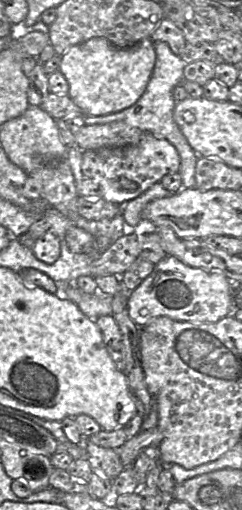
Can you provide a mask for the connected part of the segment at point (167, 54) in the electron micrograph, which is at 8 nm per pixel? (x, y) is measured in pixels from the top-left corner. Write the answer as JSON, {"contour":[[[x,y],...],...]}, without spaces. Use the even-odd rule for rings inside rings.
{"contour":[[[154,41],[154,48],[156,53],[155,66],[147,87],[138,101],[131,107],[116,113],[101,116],[84,114],[84,122],[86,125],[95,125],[123,121],[130,126],[139,128],[143,132],[150,132],[158,138],[168,140],[174,145],[180,156],[179,173],[182,178],[183,188],[193,188],[195,187],[196,162],[200,155],[197,155],[190,146],[174,120],[174,108],[176,102],[173,98],[173,89],[177,84],[183,84],[184,67],[187,63],[180,56],[175,55],[169,45],[165,42]]]}

